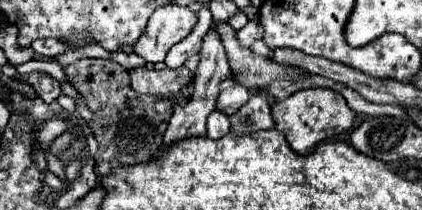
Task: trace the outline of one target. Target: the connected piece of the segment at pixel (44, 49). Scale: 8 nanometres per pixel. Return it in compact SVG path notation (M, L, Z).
M56 38L34 40L34 42L30 44L30 48L32 48L34 52L38 52L40 56L46 56L46 58L52 58L52 56L56 56L56 54L60 54L60 52L66 50L64 44L60 44L60 40L56 40Z

